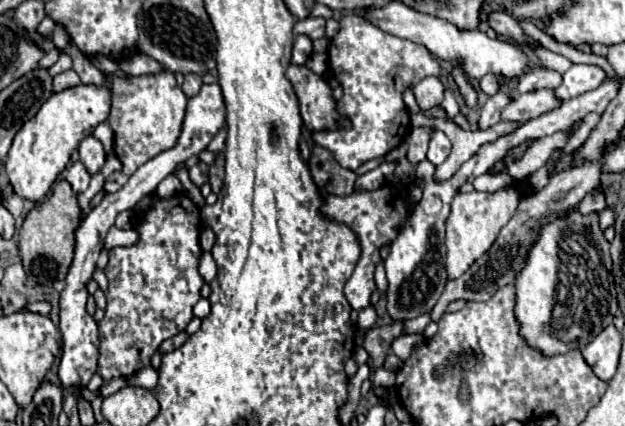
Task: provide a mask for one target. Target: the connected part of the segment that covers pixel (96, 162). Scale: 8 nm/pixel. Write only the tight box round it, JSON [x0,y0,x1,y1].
[80,136,106,174]

